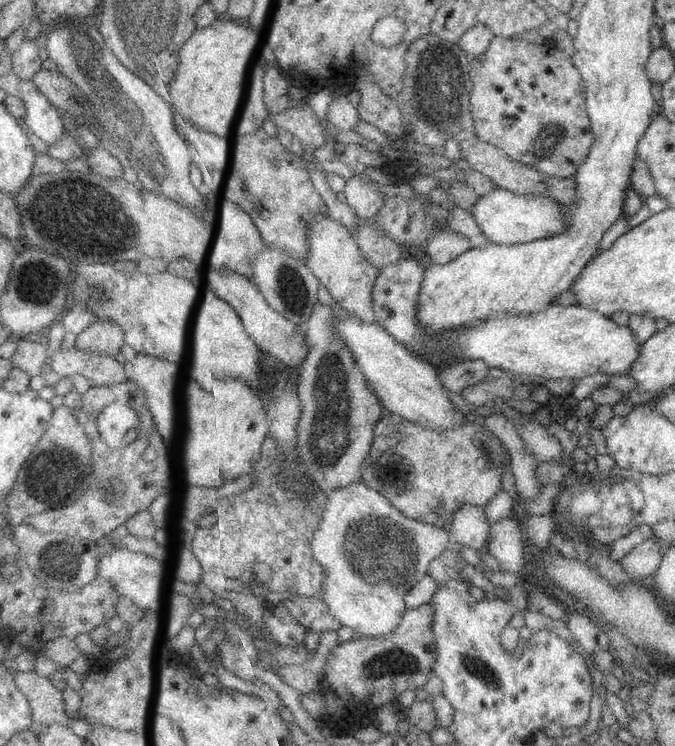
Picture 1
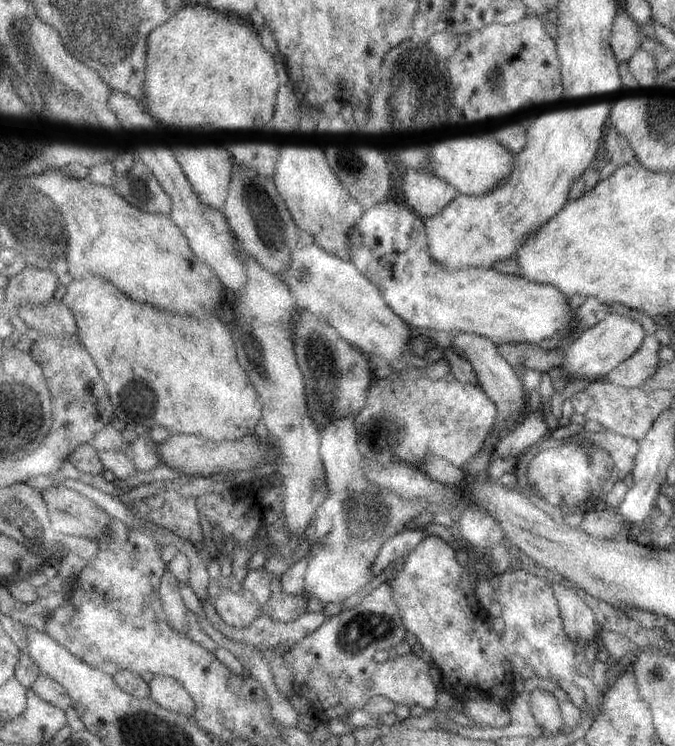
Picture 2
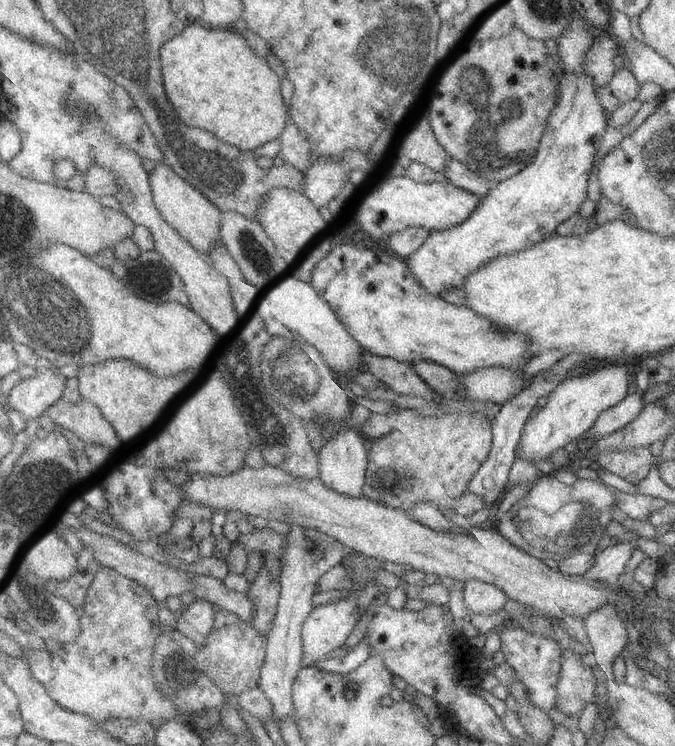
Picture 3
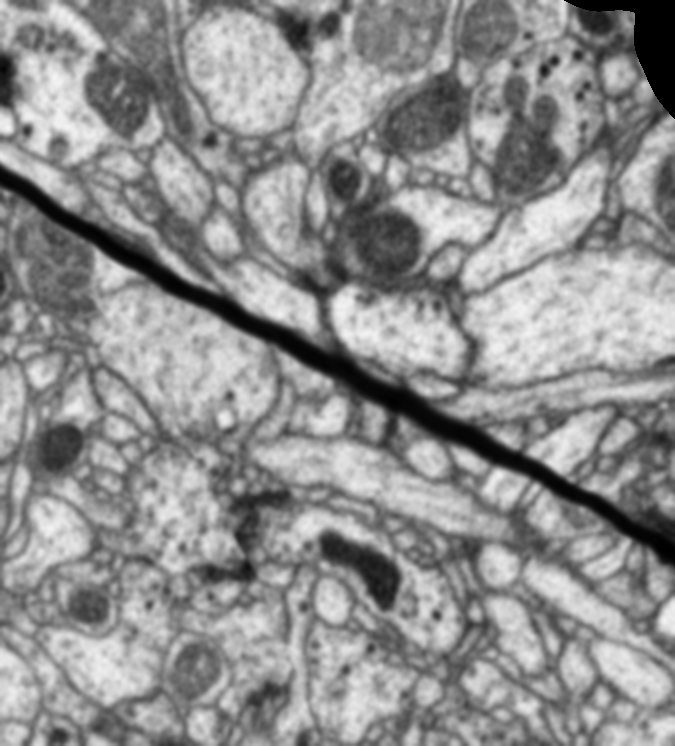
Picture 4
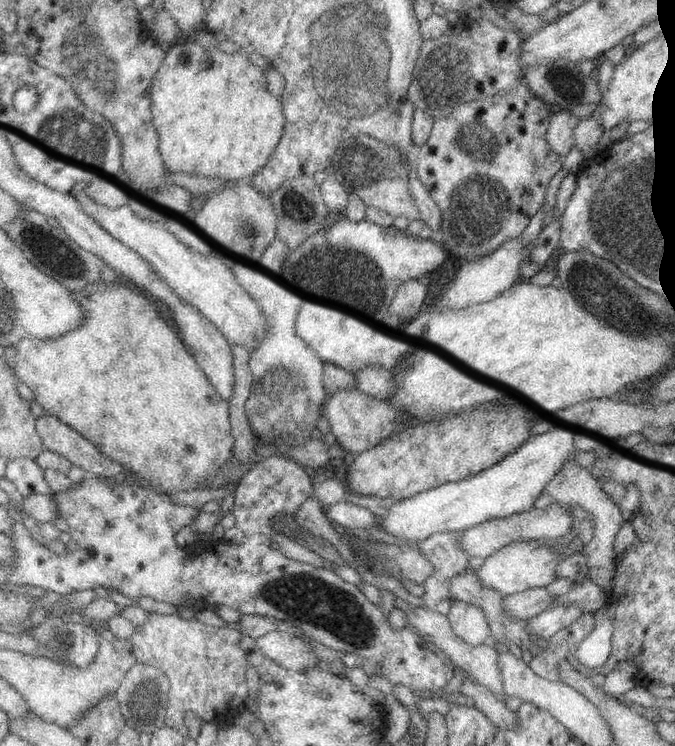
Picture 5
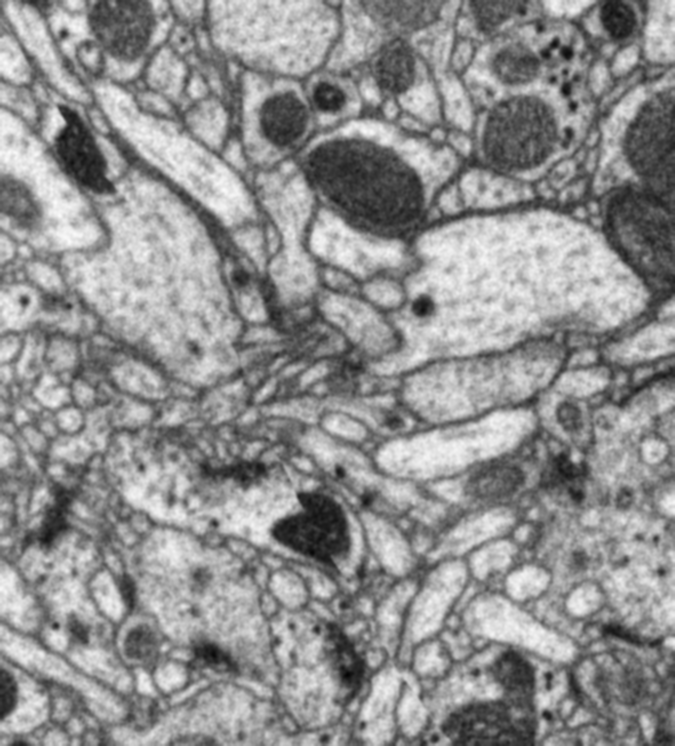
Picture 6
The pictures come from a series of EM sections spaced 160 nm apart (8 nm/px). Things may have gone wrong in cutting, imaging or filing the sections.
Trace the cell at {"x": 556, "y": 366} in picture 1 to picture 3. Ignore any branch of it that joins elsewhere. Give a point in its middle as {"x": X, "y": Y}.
{"x": 381, "y": 304}

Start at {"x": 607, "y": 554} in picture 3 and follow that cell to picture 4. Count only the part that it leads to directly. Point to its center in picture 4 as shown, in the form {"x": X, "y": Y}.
{"x": 600, "y": 569}

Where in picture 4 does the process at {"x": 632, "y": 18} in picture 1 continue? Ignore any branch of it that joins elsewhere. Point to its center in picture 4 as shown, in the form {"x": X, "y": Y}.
{"x": 556, "y": 223}

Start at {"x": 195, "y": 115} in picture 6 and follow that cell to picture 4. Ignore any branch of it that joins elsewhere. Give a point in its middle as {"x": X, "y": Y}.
{"x": 220, "y": 236}

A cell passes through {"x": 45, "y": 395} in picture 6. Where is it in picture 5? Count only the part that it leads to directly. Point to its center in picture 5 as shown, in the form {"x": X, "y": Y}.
{"x": 27, "y": 475}

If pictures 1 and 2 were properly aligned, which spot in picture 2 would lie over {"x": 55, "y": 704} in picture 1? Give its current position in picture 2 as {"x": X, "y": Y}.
{"x": 35, "y": 651}

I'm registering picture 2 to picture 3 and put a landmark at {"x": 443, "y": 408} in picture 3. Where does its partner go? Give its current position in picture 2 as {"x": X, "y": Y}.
{"x": 453, "y": 364}

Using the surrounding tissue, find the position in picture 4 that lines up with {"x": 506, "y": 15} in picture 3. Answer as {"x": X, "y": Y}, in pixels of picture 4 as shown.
{"x": 551, "y": 21}

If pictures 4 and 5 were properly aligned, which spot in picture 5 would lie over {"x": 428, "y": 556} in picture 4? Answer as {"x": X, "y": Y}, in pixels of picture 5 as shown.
{"x": 404, "y": 608}

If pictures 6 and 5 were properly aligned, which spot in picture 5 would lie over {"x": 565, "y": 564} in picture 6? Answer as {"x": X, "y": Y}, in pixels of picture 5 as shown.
{"x": 566, "y": 615}

